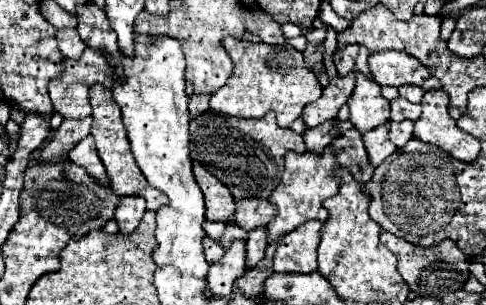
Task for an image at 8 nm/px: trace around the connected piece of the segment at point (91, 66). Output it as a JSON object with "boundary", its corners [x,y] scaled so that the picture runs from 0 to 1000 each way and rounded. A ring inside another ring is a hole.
{"boundary":[[[179,157],[163,197],[134,197],[130,203],[130,236],[101,269],[101,321],[109,334],[113,367],[121,367],[130,387],[179,387],[187,374],[187,341],[183,341],[183,289],[195,275],[233,275],[233,216],[208,184],[204,170]]]}

